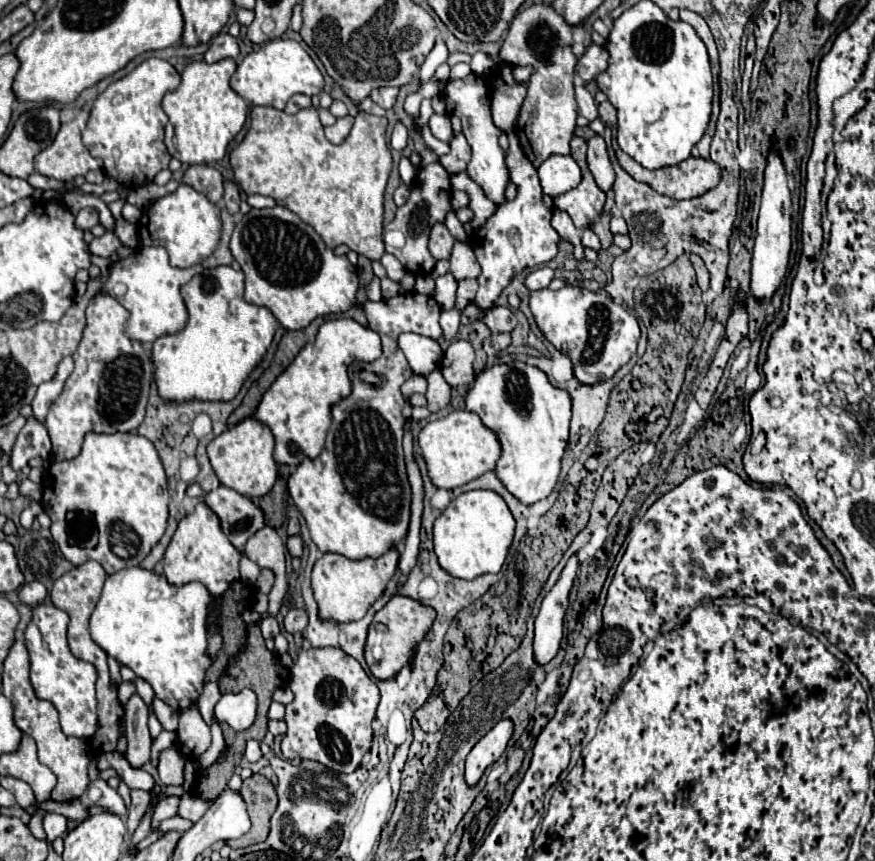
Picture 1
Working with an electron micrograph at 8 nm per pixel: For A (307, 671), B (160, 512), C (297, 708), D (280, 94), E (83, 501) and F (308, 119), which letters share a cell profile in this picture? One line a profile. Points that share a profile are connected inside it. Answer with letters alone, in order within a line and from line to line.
A C
B E
D
F

